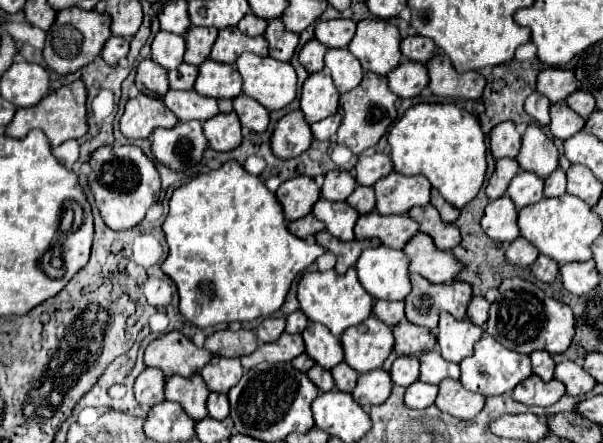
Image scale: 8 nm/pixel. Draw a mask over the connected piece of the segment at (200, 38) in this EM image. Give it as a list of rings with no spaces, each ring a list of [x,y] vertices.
[[[190,26],[186,32],[186,54],[184,62],[200,66],[212,50],[212,44],[216,42],[218,30],[216,28],[200,28],[200,26]]]

